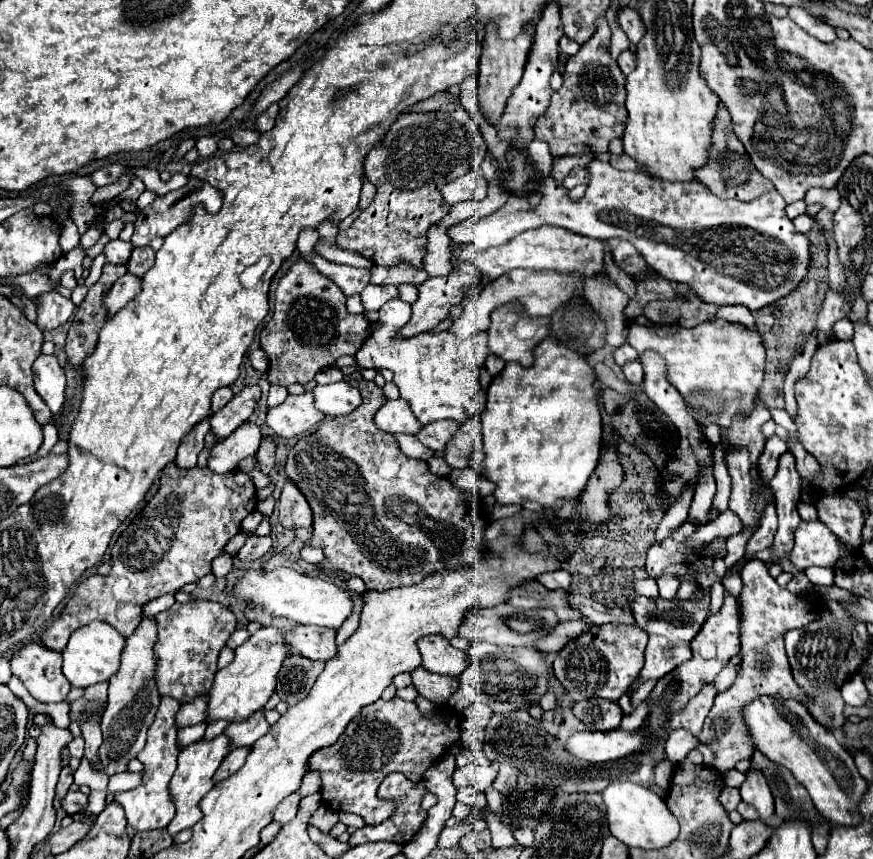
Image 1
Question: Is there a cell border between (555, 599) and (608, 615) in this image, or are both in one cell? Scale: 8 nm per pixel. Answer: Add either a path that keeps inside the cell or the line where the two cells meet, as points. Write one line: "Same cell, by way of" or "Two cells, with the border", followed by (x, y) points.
Two cells, with the border (568, 593), (567, 600), (570, 603), (570, 607), (579, 611), (589, 620), (592, 620), (596, 627)

